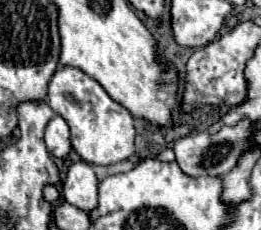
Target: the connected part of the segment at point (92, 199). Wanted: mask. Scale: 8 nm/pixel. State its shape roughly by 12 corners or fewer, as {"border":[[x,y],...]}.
{"border":[[89,163],[69,165],[63,199],[83,211],[97,207]]}

